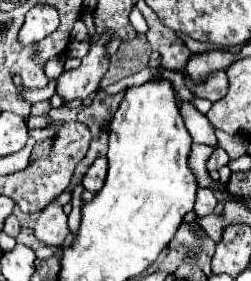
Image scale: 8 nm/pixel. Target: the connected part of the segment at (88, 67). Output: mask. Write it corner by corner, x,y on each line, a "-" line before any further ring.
100,34
100,38
90,44
90,50
82,58
82,64
76,70
64,72
58,78
56,92
62,96
62,100
74,100
74,98
86,100
92,92
98,90
98,84
106,74
110,62
106,52
110,40
112,38
108,38
106,34

